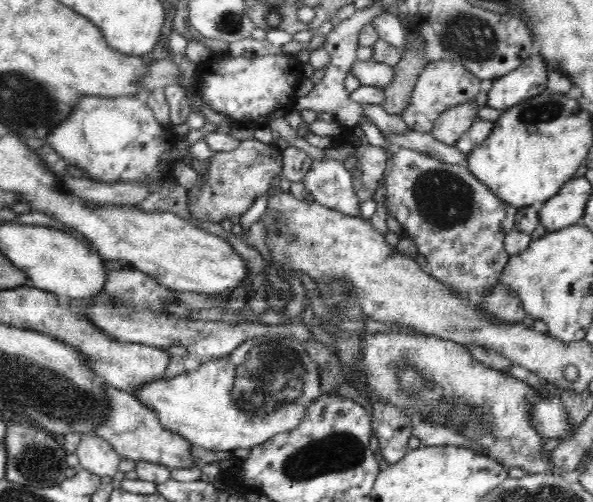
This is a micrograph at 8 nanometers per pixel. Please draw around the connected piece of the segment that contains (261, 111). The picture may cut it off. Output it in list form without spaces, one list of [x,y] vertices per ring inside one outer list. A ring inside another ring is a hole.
[[[274,53],[259,57],[224,54],[212,60],[210,73],[200,79],[202,101],[215,112],[226,114],[233,124],[258,126],[284,117],[297,99],[302,64],[296,56]]]

